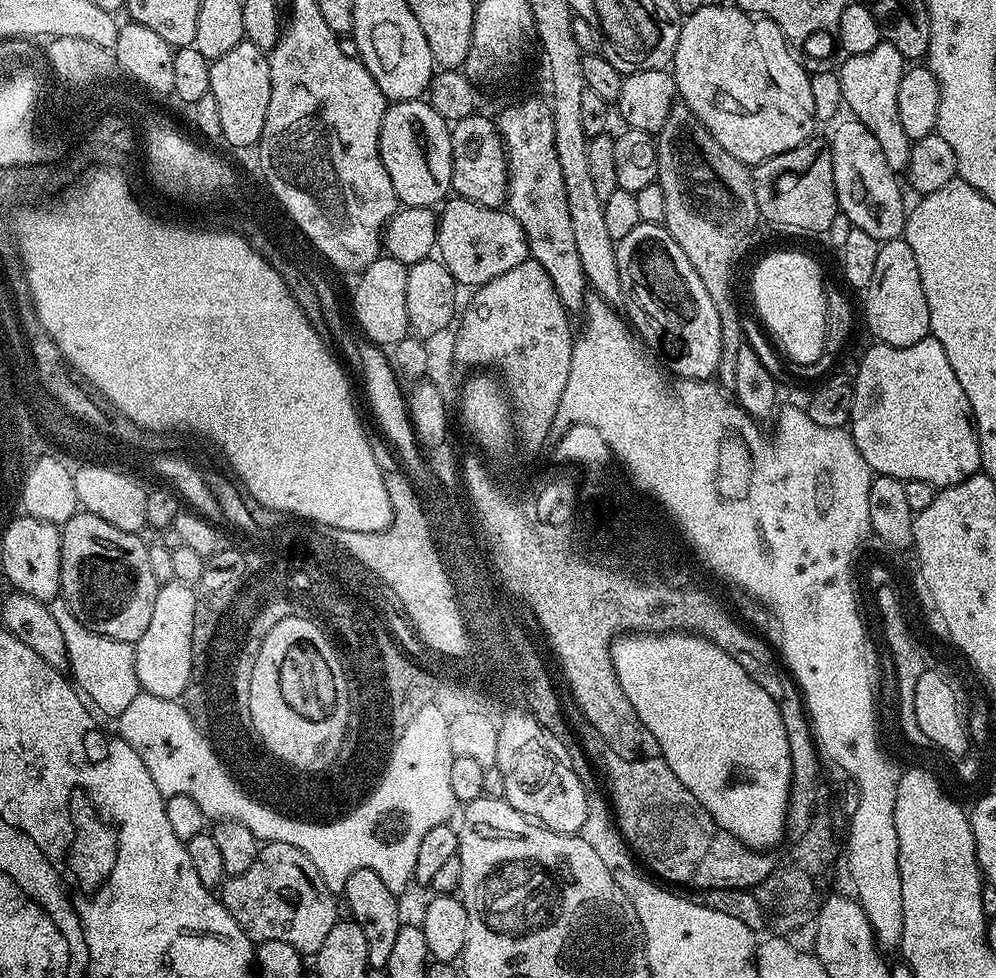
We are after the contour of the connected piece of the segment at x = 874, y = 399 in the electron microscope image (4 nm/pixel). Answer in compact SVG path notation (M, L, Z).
M929 334L914 346L890 346L879 342L873 343L873 348L868 348L864 352L864 357L860 360L860 369L856 372L856 380L852 384L852 419L850 421L850 431L852 440L858 446L862 458L872 467L873 473L881 476L893 476L895 480L917 480L918 482L930 482L937 490L948 488L952 484L961 484L966 478L977 475L980 472L980 443L976 433L976 423L970 410L970 398L966 398L966 390L958 382L958 377L950 367L950 358L946 358L946 350L942 350L942 342Z

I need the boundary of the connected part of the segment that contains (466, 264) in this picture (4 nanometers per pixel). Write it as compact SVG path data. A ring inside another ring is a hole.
M458 195L445 199L439 209L436 252L457 285L469 284L472 290L490 278L498 278L498 274L506 274L506 270L514 270L514 266L522 266L522 262L530 259L526 234L511 212L503 207L478 206L478 202L470 202Z

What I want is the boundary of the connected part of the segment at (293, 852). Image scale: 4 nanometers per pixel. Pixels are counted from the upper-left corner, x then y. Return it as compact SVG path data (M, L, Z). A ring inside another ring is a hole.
M286 842L265 843L246 874L225 879L218 899L249 940L256 944L286 942L301 954L315 954L338 919L337 897L322 882L314 862L298 846Z

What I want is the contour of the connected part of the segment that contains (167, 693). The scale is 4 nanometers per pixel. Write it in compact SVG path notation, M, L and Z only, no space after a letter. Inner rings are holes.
M177 579L159 585L154 598L154 610L150 617L150 626L146 626L146 634L142 634L142 638L138 638L134 645L136 650L136 673L141 689L154 694L158 698L180 700L190 682L192 643L194 642L194 614L198 603L198 596L195 596L192 592L195 592L193 585L184 584Z

